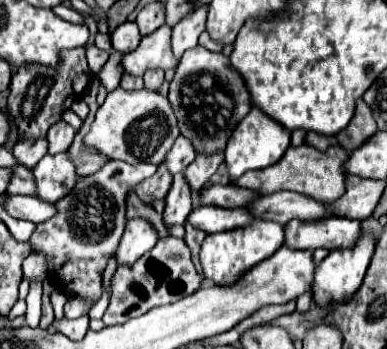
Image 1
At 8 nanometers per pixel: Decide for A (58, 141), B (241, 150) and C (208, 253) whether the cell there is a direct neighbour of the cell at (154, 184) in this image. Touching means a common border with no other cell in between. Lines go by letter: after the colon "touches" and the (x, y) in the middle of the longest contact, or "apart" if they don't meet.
A: apart
B: apart
C: apart

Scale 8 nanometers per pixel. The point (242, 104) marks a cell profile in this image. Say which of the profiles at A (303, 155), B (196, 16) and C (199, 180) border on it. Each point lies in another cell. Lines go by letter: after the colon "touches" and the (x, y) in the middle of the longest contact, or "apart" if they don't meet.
A: apart
B: touches (187, 50)
C: touches (210, 152)

